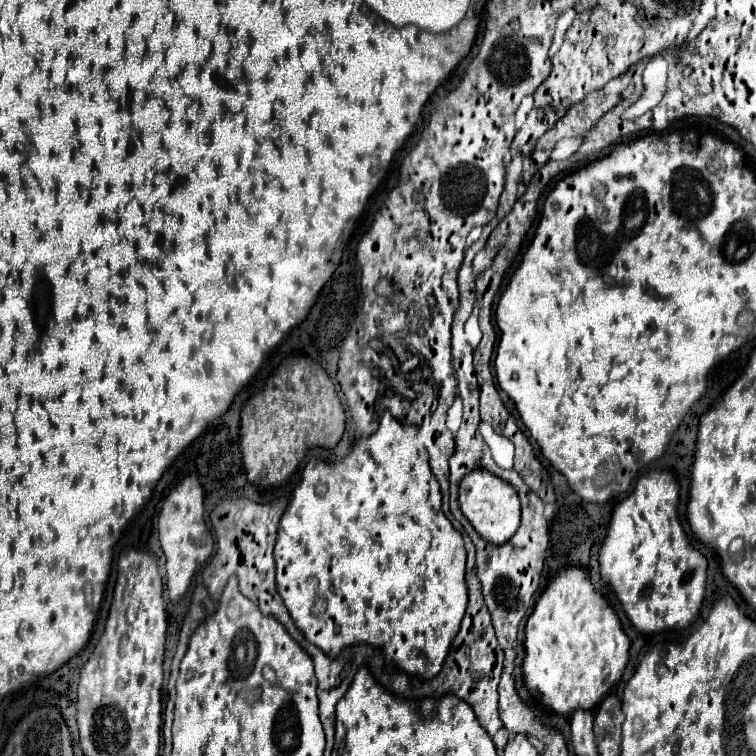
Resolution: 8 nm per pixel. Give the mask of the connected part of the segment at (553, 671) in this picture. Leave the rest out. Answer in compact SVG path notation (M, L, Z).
M583 568L561 570L539 596L533 614L525 626L525 658L523 680L529 694L541 704L549 706L557 714L573 714L575 710L595 710L603 702L603 696L621 680L629 662L629 638L621 628L621 622L609 602L593 588Z

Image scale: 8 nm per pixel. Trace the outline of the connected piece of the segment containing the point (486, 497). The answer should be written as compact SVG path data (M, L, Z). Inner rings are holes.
M475 468L461 480L459 506L461 506L461 512L473 524L473 528L491 544L505 544L517 532L521 522L521 506L519 506L517 490L509 482L497 478L485 468L483 470Z

